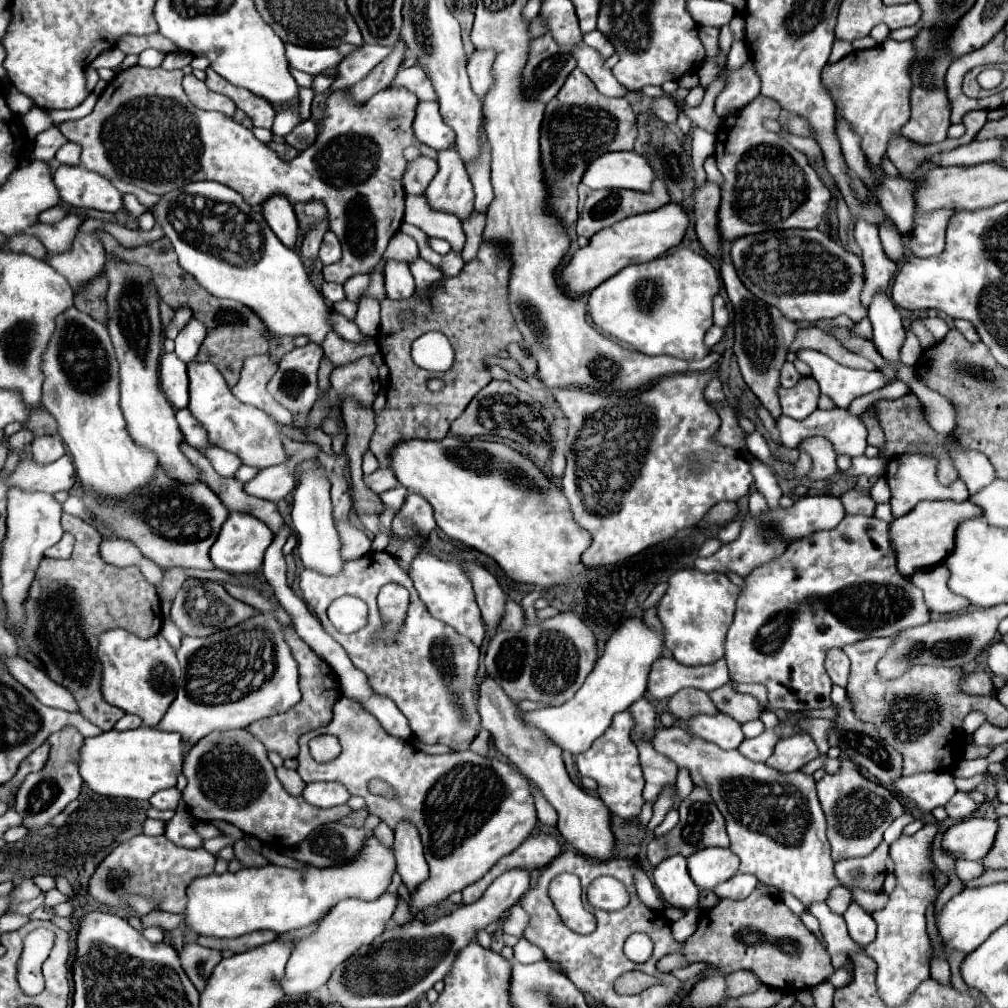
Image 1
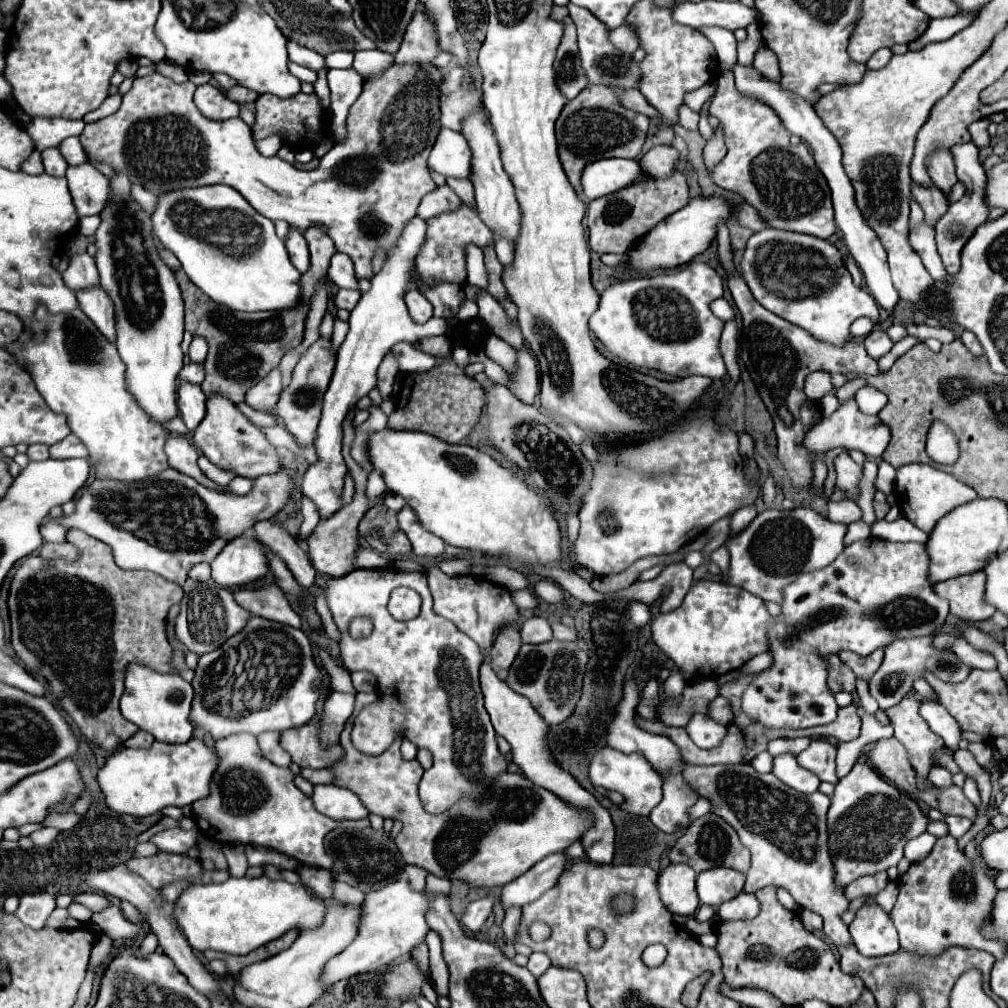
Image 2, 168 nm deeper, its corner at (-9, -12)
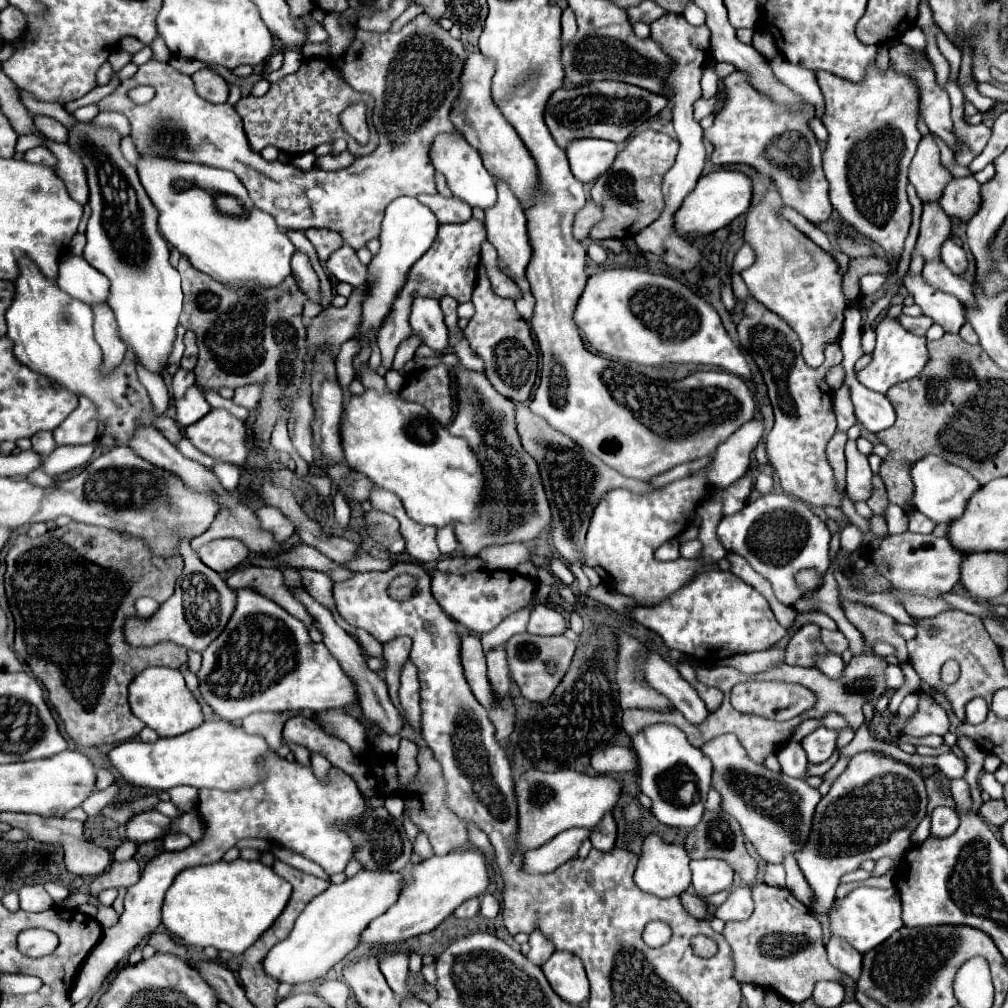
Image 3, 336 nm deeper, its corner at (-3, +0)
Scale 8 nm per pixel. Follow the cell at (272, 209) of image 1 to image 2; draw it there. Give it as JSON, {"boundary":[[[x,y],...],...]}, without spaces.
{"boundary":[[[289,229],[289,237],[287,237],[285,245],[287,245],[289,257],[291,257],[291,263],[295,265],[295,269],[299,273],[305,273],[309,269],[309,249],[307,249],[307,241],[305,241],[303,233],[297,229]]]}

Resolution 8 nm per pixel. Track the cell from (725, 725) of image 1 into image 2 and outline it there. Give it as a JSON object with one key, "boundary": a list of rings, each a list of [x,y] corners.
{"boundary":[[[703,713],[691,715],[685,729],[687,729],[691,741],[701,749],[717,747],[721,743],[721,739],[725,737],[725,733],[727,733],[725,725],[713,721],[709,715],[703,715]]]}

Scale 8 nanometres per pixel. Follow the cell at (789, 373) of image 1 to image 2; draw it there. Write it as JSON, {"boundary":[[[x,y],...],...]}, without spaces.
{"boundary":[[[823,371],[811,373],[807,377],[807,381],[805,381],[805,393],[807,393],[807,397],[811,397],[811,401],[821,401],[823,395],[827,395],[827,393],[835,395],[835,387],[831,383],[831,375],[823,373]]]}

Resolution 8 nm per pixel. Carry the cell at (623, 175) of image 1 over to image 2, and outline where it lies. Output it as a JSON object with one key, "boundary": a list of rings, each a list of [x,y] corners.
{"boundary":[[[599,159],[583,169],[581,189],[583,197],[593,201],[605,197],[625,185],[635,183],[641,177],[641,167],[633,159]]]}

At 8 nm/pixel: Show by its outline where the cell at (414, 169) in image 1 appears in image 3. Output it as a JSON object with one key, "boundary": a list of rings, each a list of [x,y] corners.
{"boundary":[[[423,193],[417,195],[417,201],[427,205],[435,213],[439,223],[463,223],[471,217],[471,207],[457,197],[443,197],[441,193],[435,195]]]}

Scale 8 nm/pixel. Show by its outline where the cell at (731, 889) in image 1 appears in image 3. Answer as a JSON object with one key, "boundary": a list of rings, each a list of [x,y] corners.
{"boundary":[[[737,887],[729,893],[727,901],[715,909],[715,917],[723,921],[747,919],[753,913],[753,899],[749,887]]]}

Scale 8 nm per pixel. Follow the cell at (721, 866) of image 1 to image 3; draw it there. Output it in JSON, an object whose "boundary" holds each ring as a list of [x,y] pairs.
{"boundary":[[[723,859],[691,861],[691,873],[693,873],[695,893],[701,899],[729,889],[731,883],[733,883],[733,875],[735,875],[733,867],[727,865]]]}

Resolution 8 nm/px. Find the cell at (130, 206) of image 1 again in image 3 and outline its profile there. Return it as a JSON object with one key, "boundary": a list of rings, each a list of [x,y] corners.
{"boundary":[[[100,112],[91,123],[93,123],[93,127],[97,127],[97,129],[113,129],[113,131],[117,131],[121,137],[128,136],[131,131],[127,118],[116,112]]]}

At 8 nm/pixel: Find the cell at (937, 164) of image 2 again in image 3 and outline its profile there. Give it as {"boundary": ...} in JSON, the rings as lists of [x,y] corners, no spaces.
{"boundary":[[[953,177],[941,195],[941,207],[949,217],[969,219],[979,209],[979,183],[975,177]]]}

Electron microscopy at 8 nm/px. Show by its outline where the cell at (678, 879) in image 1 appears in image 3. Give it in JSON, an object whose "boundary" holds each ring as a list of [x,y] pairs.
{"boundary":[[[649,837],[635,871],[635,883],[661,899],[679,897],[691,885],[689,861],[683,847],[669,845],[659,837]]]}

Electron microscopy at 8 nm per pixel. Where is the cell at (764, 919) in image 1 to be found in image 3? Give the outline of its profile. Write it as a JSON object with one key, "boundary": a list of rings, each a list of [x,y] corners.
{"boundary":[[[755,883],[751,891],[755,901],[753,915],[747,921],[727,921],[723,929],[735,963],[733,977],[739,983],[753,983],[761,989],[775,991],[791,1003],[809,999],[817,981],[835,981],[849,989],[857,987],[853,977],[829,963],[821,941],[821,925],[811,915],[809,907],[797,901],[789,889]]]}

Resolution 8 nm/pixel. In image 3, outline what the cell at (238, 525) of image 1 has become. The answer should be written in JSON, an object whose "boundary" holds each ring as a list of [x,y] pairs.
{"boundary":[[[217,539],[203,545],[197,555],[213,571],[225,573],[239,567],[249,557],[249,549],[239,539]]]}

